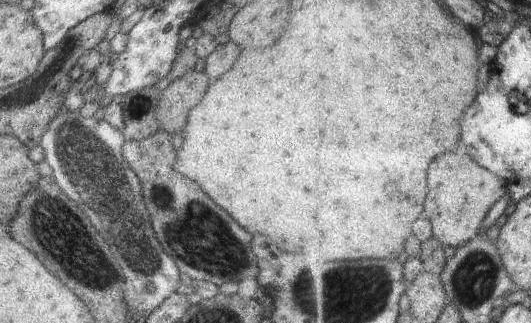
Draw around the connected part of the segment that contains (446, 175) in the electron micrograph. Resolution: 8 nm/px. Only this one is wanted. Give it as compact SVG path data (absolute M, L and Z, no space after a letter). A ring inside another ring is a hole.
M454 152L436 158L436 162L432 162L430 182L432 194L428 198L428 216L434 222L435 237L451 251L481 237L482 222L488 218L494 204L508 194L506 182L498 174L480 166L470 154Z

